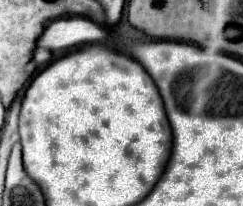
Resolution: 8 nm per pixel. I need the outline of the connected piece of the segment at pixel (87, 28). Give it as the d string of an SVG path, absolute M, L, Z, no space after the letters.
M66 17L54 19L38 39L38 45L50 51L62 51L80 45L102 43L106 37L108 37L106 29L100 27L98 23L92 23L90 19L82 17Z

